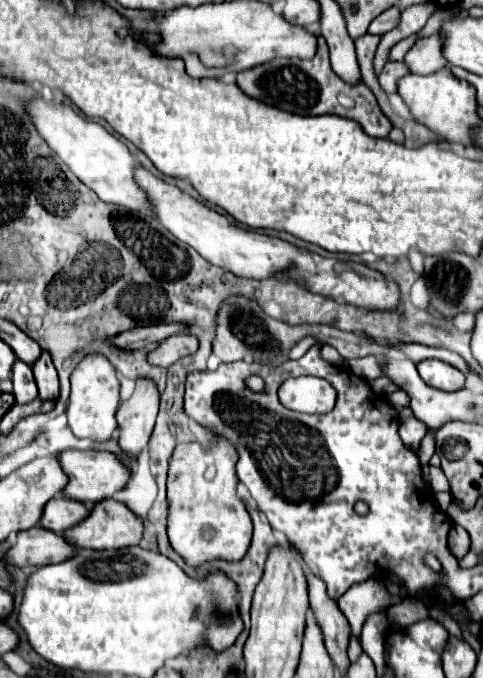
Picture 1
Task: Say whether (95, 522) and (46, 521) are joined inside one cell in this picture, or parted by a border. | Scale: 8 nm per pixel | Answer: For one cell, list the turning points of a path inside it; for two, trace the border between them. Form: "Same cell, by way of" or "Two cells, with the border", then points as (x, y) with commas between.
Two cells, with the border (62, 535), (65, 530), (72, 528), (88, 516), (90, 506)

